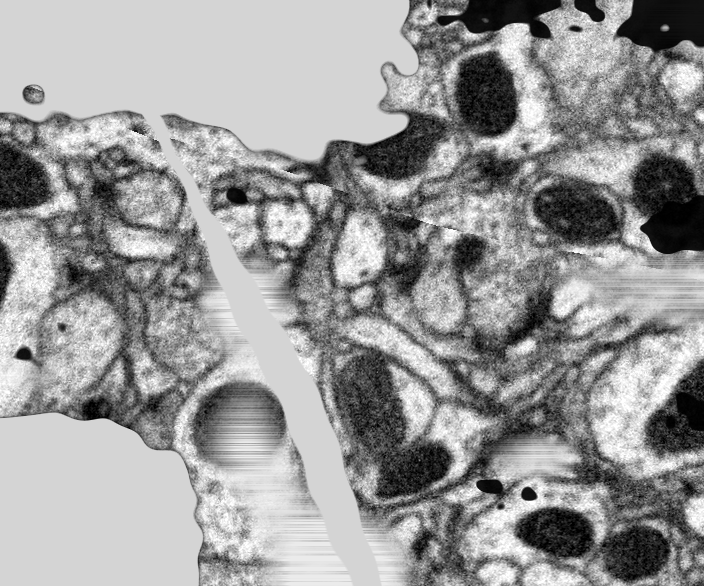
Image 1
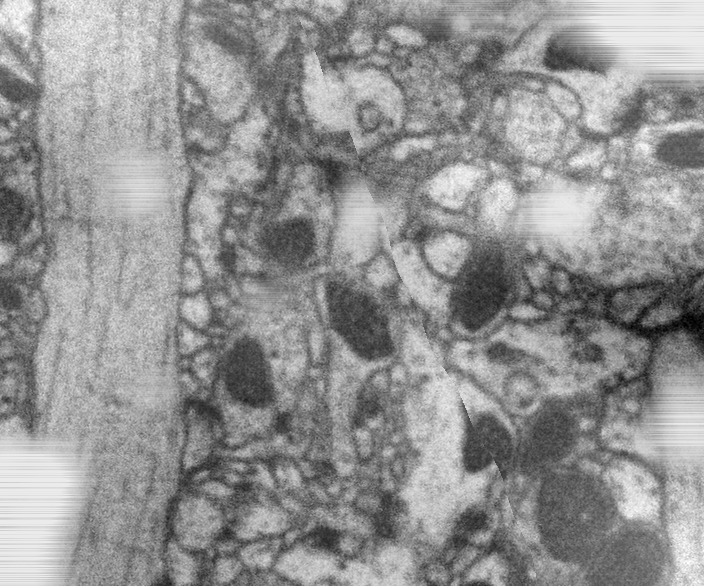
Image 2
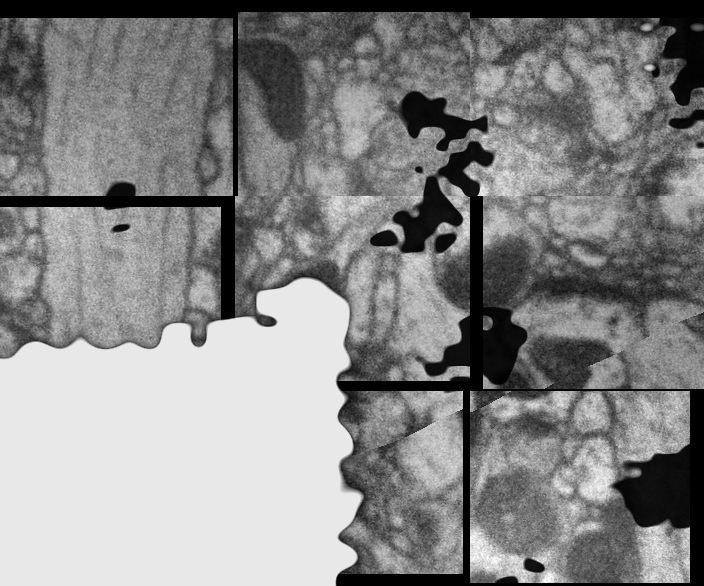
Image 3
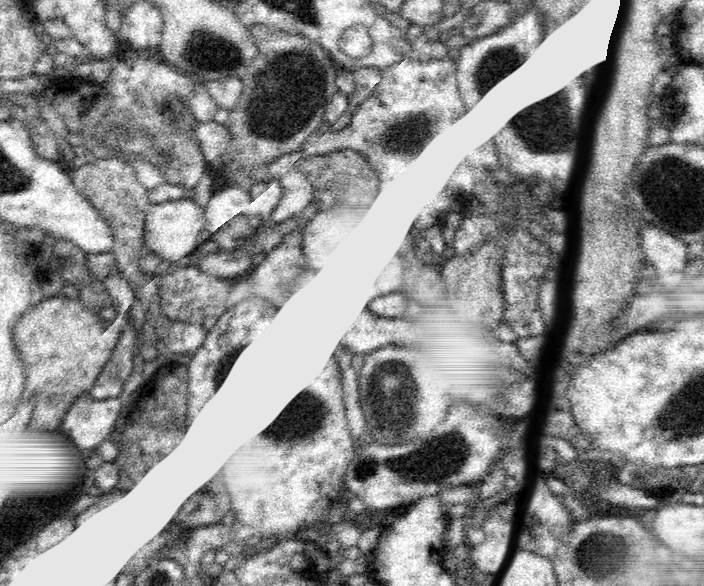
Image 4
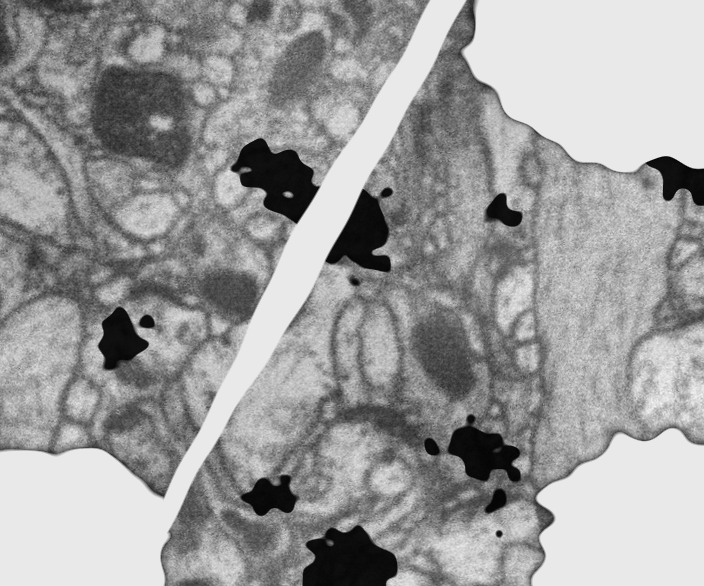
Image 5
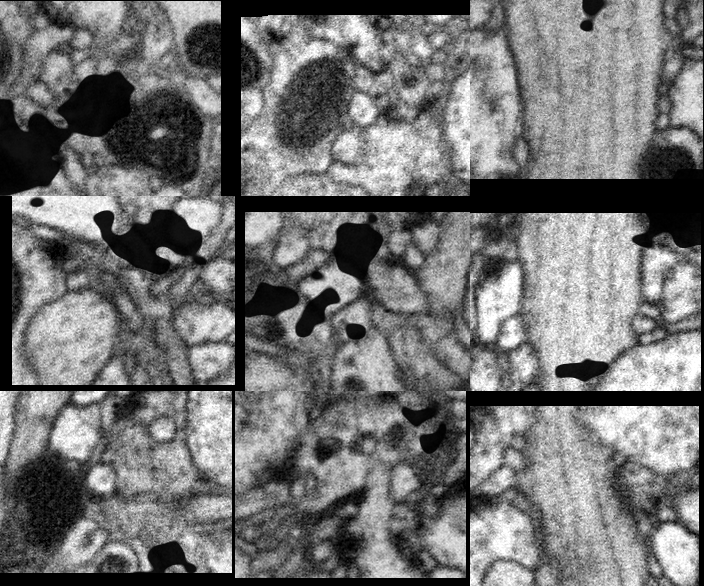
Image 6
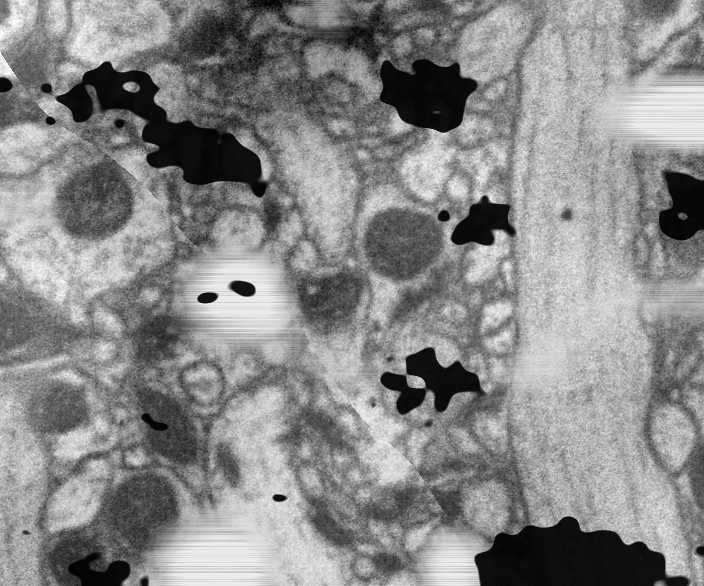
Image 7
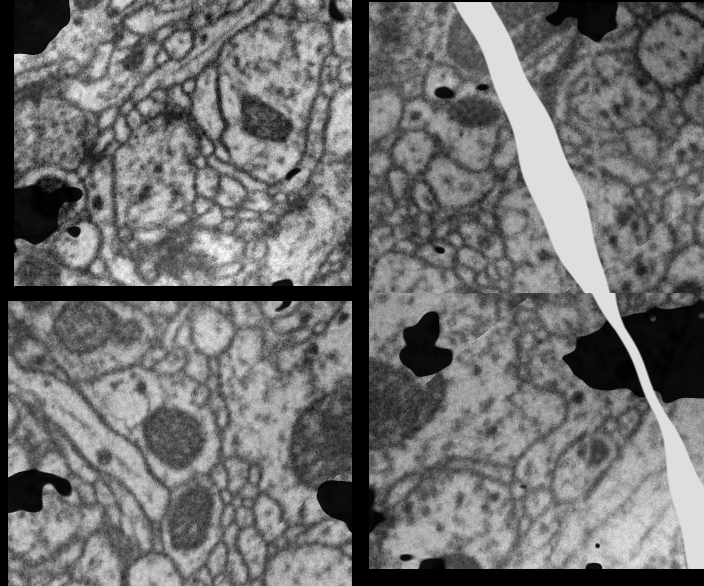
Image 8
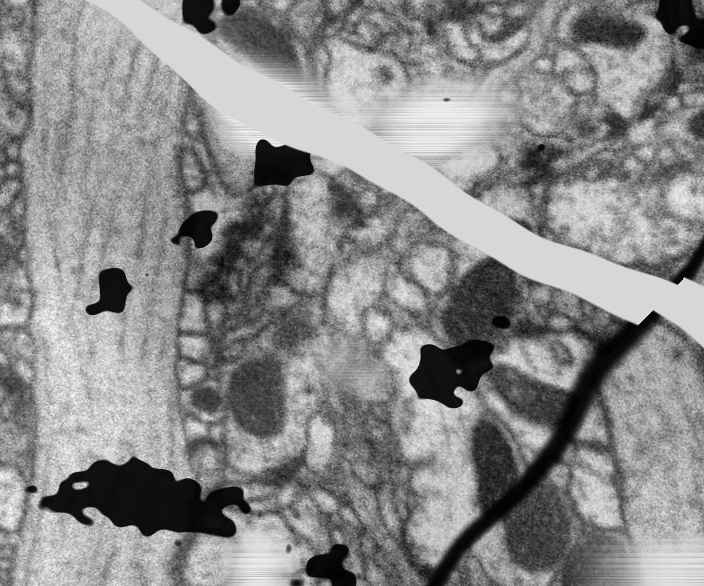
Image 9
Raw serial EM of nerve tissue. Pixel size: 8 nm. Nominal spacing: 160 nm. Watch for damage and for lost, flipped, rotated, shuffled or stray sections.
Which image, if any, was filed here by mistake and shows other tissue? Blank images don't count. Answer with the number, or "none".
8

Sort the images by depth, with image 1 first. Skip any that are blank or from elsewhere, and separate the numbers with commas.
1, 4, 6, 5, 3, 9, 2, 7

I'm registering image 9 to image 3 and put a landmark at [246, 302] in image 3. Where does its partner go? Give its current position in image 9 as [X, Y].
[228, 341]

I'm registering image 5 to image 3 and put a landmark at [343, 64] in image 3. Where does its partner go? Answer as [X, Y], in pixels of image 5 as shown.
[363, 52]

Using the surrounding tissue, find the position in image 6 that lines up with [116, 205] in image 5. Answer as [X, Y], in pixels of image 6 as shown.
[147, 208]

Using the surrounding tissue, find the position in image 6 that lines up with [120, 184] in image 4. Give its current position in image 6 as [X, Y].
[131, 189]

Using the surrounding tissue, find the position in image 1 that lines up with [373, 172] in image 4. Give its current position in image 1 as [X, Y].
[365, 183]

